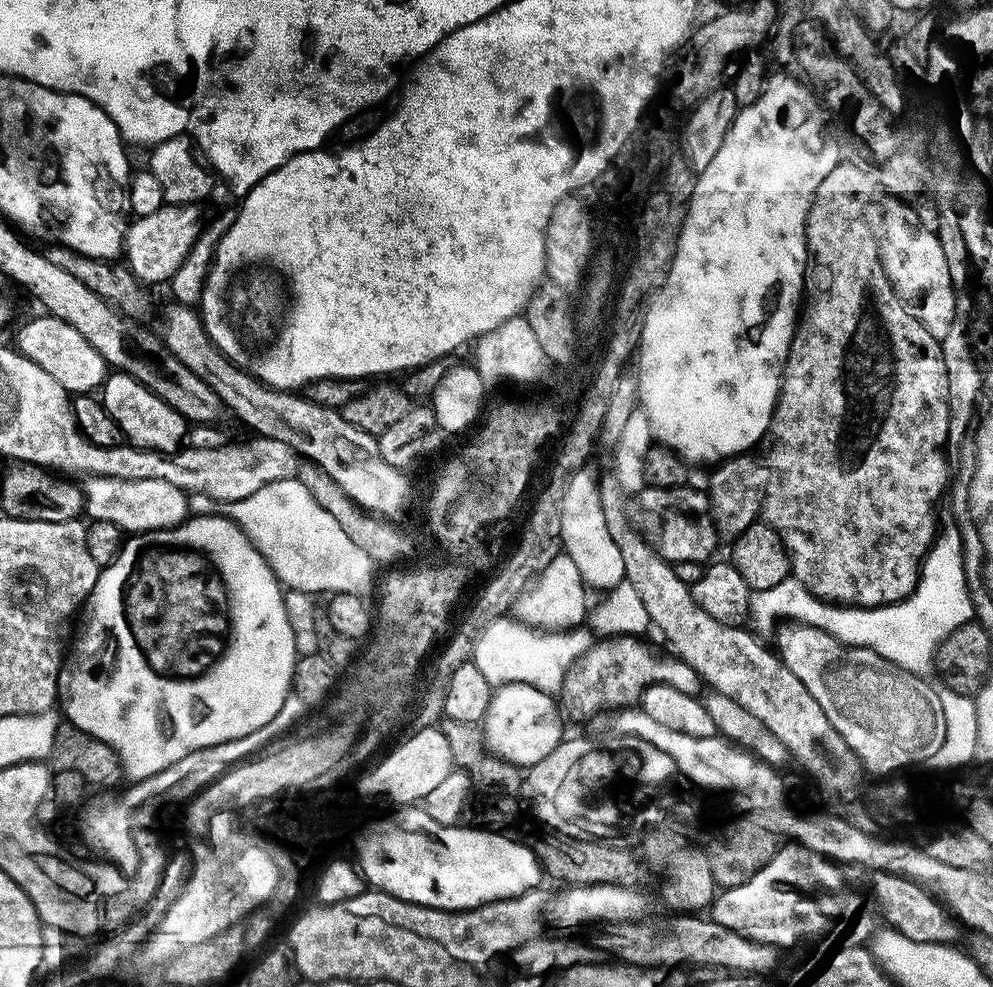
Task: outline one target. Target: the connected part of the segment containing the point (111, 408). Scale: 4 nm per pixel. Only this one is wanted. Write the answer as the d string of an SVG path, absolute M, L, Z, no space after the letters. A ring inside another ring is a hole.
M124 374L111 375L103 385L102 403L109 417L117 423L125 439L137 449L152 449L163 454L172 454L188 427L187 420L166 400L150 390L149 387L135 382Z

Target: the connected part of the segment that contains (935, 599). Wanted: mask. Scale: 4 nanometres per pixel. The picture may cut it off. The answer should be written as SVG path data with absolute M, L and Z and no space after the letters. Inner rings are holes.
M932 554L923 565L920 583L916 585L915 592L898 604L886 604L882 608L841 606L813 596L795 578L789 578L778 582L778 586L770 586L770 590L753 592L750 620L760 628L775 629L776 620L817 628L851 648L873 648L878 655L886 657L899 668L905 668L915 676L924 676L928 663L931 660L933 663L934 646L943 642L955 628L969 623L975 614L974 606L970 602L968 583L964 577L963 559L959 555ZM907 631L921 631L920 636L924 640L907 640Z

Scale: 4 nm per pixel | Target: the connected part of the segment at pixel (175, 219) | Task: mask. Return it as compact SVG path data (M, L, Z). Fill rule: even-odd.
M194 204L164 206L160 210L154 212L154 214L137 217L134 223L129 223L127 225L123 251L125 257L128 256L128 261L126 262L129 271L132 271L141 283L156 286L158 282L163 282L164 284L171 281L182 261L187 257L189 251L192 250L202 230L202 223L200 224L200 210L201 209Z

